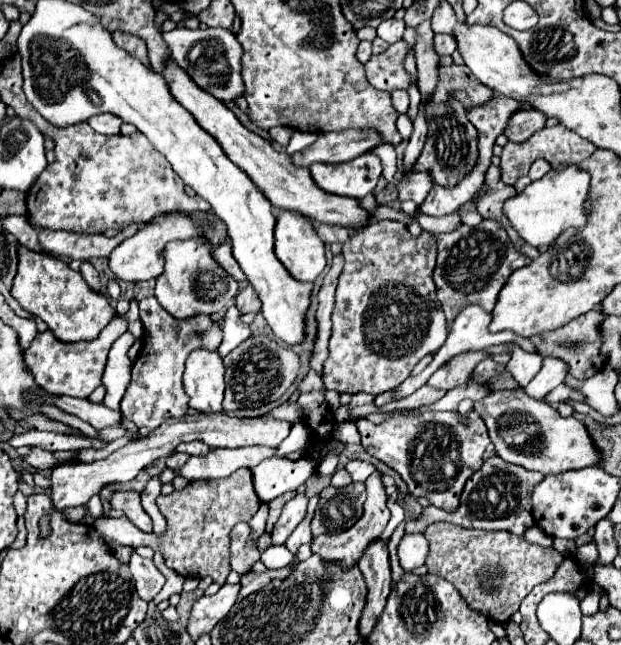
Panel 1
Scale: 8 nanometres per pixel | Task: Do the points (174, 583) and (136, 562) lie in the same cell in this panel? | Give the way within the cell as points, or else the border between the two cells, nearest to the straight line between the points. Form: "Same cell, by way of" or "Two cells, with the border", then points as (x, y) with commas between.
Two cells, with the border (153, 560), (157, 569), (161, 571), (166, 579), (165, 586), (153, 599), (153, 602)

